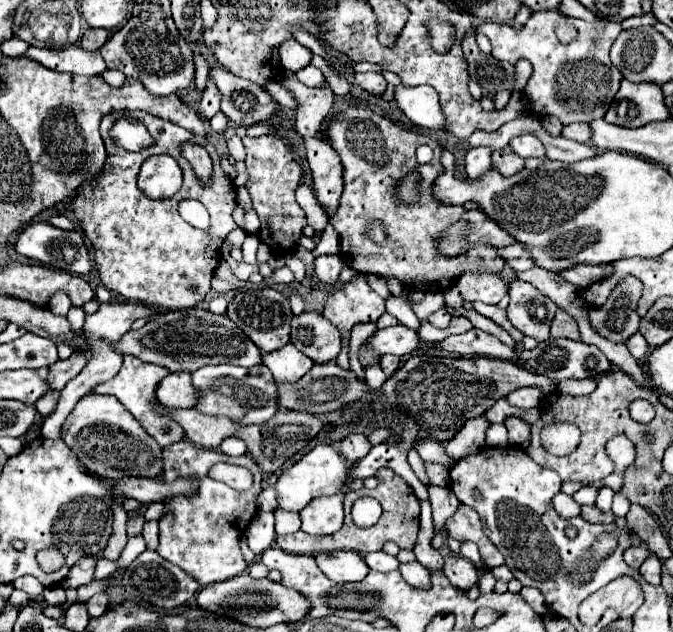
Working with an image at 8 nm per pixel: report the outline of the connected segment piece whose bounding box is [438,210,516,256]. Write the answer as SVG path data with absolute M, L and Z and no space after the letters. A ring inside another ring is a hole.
M470 210L462 216L462 220L458 220L442 234L438 244L440 250L446 252L446 256L458 256L478 244L504 248L510 246L512 242L516 240L500 224L496 224L486 212Z

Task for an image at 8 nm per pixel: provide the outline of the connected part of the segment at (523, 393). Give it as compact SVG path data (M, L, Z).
M518 388L514 392L506 394L508 404L520 408L520 410L530 410L534 406L538 406L538 398L544 396L542 392L538 392L538 388Z

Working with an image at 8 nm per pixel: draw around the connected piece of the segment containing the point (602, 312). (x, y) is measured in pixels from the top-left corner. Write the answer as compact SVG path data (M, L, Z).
M634 276L622 278L616 288L610 292L606 304L590 308L592 328L614 342L626 342L632 334L638 332L640 316L636 306L642 298L642 282Z

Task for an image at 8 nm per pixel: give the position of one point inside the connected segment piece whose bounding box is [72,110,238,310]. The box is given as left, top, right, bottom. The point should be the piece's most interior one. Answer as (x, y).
(144, 251)

